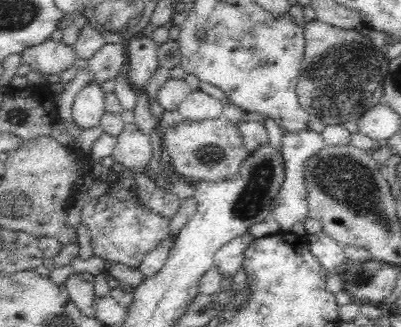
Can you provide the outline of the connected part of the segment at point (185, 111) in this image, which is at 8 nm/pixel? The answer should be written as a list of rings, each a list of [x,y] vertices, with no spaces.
[[[193,90],[177,107],[185,120],[216,119],[223,112],[223,104],[202,90]]]

